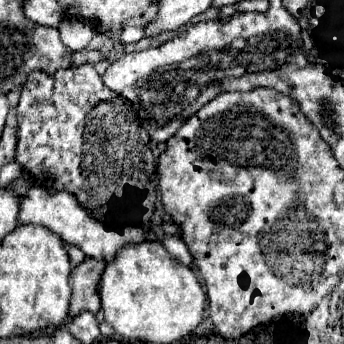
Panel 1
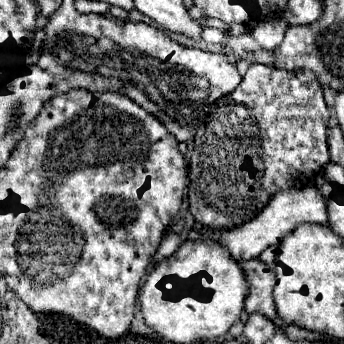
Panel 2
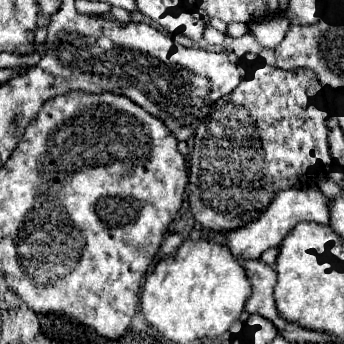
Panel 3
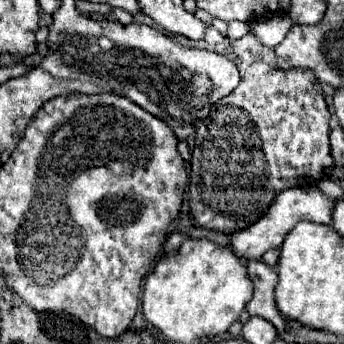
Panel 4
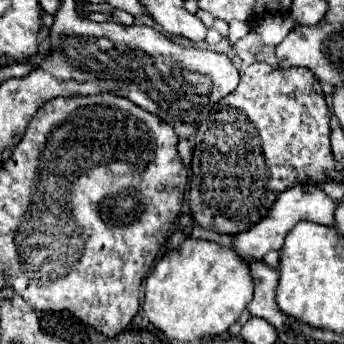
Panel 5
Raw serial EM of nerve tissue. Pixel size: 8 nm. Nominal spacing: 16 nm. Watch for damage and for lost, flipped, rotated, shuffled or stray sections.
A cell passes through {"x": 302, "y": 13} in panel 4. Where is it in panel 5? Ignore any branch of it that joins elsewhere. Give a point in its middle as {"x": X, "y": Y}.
{"x": 309, "y": 7}

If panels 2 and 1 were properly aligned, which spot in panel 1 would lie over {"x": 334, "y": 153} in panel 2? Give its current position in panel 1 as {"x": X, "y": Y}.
{"x": 9, "y": 153}

